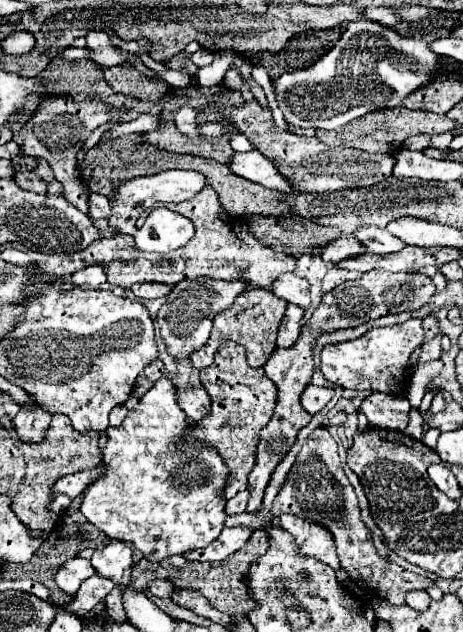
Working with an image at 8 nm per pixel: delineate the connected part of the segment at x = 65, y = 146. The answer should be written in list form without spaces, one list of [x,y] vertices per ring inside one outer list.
[[[45,95],[45,99],[41,99],[41,107],[37,107],[37,111],[29,117],[29,121],[23,123],[19,137],[23,139],[21,151],[25,155],[31,157],[43,157],[49,161],[55,179],[59,183],[63,183],[65,193],[63,197],[75,205],[77,209],[81,209],[83,213],[87,213],[89,209],[89,189],[83,185],[81,179],[75,177],[75,169],[77,169],[77,155],[83,151],[85,141],[89,139],[89,135],[99,127],[109,123],[111,119],[123,117],[129,111],[129,107],[113,107],[103,103],[99,97],[89,99],[89,101],[81,101],[77,103],[75,99],[65,99],[65,95]]]

